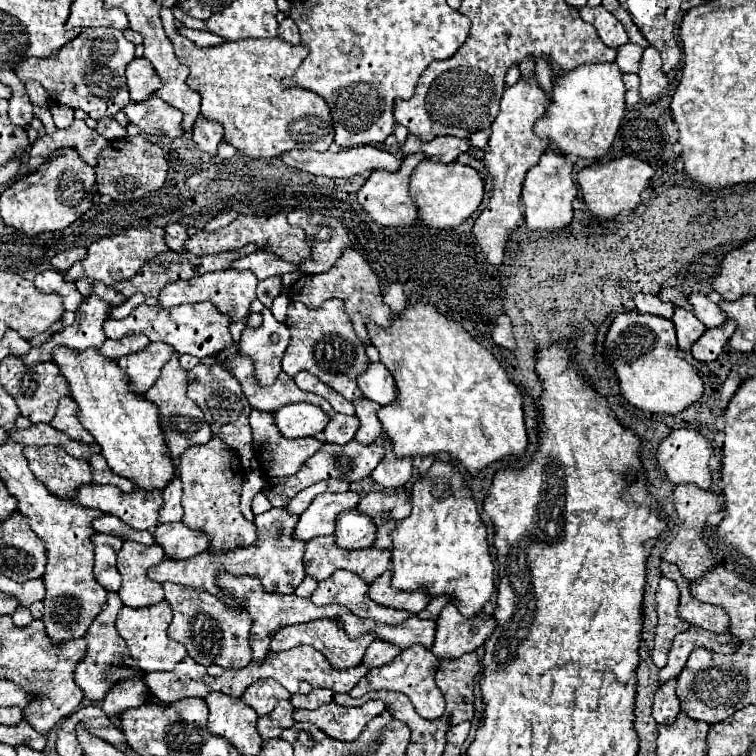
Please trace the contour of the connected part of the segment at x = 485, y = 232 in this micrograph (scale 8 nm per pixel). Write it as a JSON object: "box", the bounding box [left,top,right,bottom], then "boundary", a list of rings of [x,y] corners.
{"box":[473,74,549,266],"boundary":[[[535,74],[521,76],[517,80],[517,84],[505,88],[503,98],[501,98],[501,110],[499,110],[495,122],[491,124],[491,138],[489,138],[489,152],[485,154],[485,166],[493,178],[495,190],[493,190],[489,204],[485,206],[485,210],[475,220],[473,236],[479,242],[481,252],[487,256],[489,264],[493,264],[493,266],[499,266],[503,262],[507,236],[523,220],[519,198],[521,198],[525,174],[529,168],[533,168],[539,162],[541,154],[549,146],[549,142],[539,138],[533,130],[535,122],[539,118],[543,118],[547,112],[547,100],[549,98],[543,92],[543,88],[539,86],[539,82],[535,80]]]}

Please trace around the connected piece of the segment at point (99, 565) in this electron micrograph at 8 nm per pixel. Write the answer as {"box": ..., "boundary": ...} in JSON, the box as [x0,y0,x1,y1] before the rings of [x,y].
{"box":[93,534,123,592],"boundary":[[[95,534],[93,544],[95,544],[95,568],[93,568],[95,578],[107,592],[117,592],[121,586],[121,578],[115,568],[115,558],[123,546],[123,540],[111,534]]]}

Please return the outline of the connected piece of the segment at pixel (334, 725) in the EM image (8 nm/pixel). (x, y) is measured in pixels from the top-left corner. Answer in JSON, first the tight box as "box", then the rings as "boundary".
{"box":[293,700,385,740],"boundary":[[[369,700],[357,708],[343,708],[339,704],[325,704],[317,710],[293,710],[295,722],[311,722],[335,740],[355,740],[365,724],[381,714],[385,704],[381,700]]]}

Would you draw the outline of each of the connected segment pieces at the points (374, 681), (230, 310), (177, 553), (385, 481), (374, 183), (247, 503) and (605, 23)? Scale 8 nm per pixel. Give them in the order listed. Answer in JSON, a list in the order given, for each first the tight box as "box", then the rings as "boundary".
[{"box":[349,644,445,719],"boundary":[[[415,644],[415,646],[405,648],[393,662],[389,662],[385,666],[379,666],[379,668],[373,668],[365,678],[361,678],[355,684],[355,688],[349,694],[353,698],[361,698],[363,694],[367,694],[371,690],[397,690],[397,692],[403,692],[405,696],[409,697],[419,716],[425,719],[436,719],[445,710],[443,694],[437,688],[435,678],[433,678],[437,666],[439,666],[439,658],[431,650],[427,650],[425,646]]]},{"box":[159,270,257,322],"boundary":[[[219,270],[219,272],[209,272],[209,274],[203,274],[203,276],[195,276],[191,280],[167,284],[161,290],[159,306],[173,308],[173,306],[187,304],[187,302],[195,304],[195,302],[209,300],[223,314],[229,314],[235,322],[239,322],[247,316],[247,310],[249,310],[251,302],[255,300],[255,288],[257,288],[257,278],[255,278],[255,274],[251,274],[251,270]]]},{"box":[153,522,209,560],"boundary":[[[183,522],[157,526],[153,536],[155,536],[155,542],[161,544],[165,554],[173,560],[191,558],[193,554],[199,554],[209,548],[209,536],[187,528]]]},{"box":[373,436,413,488],"boundary":[[[385,436],[385,458],[373,470],[373,480],[385,488],[399,488],[411,478],[413,458],[399,458],[393,452],[391,440]]]},{"box":[357,154,425,226],"boundary":[[[411,154],[405,156],[397,172],[383,172],[383,170],[373,170],[363,188],[357,194],[359,204],[369,212],[371,218],[375,218],[377,224],[381,226],[411,226],[417,220],[417,206],[413,198],[409,196],[409,180],[417,164],[425,158],[425,154]]]},{"box":[241,470,265,520],"boundary":[[[255,470],[255,472],[249,472],[245,476],[245,482],[243,482],[243,494],[241,494],[241,512],[245,514],[245,518],[249,520],[249,514],[251,512],[251,500],[257,492],[261,492],[265,484],[265,478],[263,478],[263,472],[261,470]]]},{"box":[579,6,629,48],"boundary":[[[583,6],[579,10],[581,18],[589,24],[595,26],[599,38],[603,40],[603,44],[611,46],[611,48],[619,48],[623,44],[629,42],[627,38],[627,32],[623,28],[623,24],[617,22],[617,18],[613,14],[609,14],[603,6],[597,6],[597,8],[589,8],[589,6]]]}]

